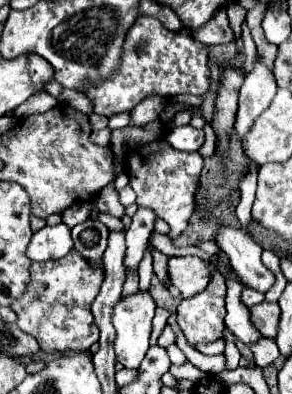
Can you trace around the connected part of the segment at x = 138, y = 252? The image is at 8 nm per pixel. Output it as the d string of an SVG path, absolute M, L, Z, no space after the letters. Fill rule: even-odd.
M139 207L135 211L135 215L131 217L131 227L125 231L125 243L127 243L125 259L123 259L125 277L137 275L137 269L139 269L139 263L145 255L145 247L151 237L155 219L157 219L155 211L147 209L147 207Z

